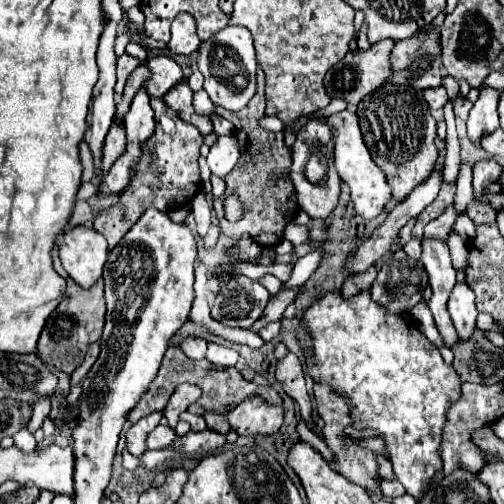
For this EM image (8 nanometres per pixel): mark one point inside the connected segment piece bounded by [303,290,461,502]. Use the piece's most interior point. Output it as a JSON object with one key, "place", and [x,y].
{"place":[395,379]}

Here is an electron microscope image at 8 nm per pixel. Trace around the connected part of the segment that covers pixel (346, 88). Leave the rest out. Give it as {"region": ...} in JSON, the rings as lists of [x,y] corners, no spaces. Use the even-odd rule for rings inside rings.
{"region":[[[381,40],[377,44],[371,44],[369,50],[361,52],[349,52],[343,62],[337,62],[329,72],[327,78],[323,78],[323,84],[327,86],[329,98],[341,98],[349,106],[357,106],[367,94],[375,92],[389,76],[391,76],[391,66],[389,66],[389,52],[393,48],[393,40]]]}

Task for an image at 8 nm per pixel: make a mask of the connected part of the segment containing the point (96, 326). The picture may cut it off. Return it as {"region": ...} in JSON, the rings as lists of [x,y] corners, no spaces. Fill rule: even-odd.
{"region":[[[67,278],[67,290],[69,294],[65,294],[65,300],[61,304],[63,308],[57,308],[49,316],[41,332],[41,338],[37,342],[37,352],[45,364],[55,366],[65,374],[71,374],[83,362],[87,348],[93,342],[101,340],[101,332],[105,324],[105,298],[103,298],[103,280],[97,280],[89,290],[85,290],[79,288],[71,278]]]}

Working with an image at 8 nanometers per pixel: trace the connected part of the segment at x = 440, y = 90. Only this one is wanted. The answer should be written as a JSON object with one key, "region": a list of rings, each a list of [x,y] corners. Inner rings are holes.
{"region":[[[443,86],[425,88],[425,90],[423,90],[423,98],[427,100],[427,104],[429,104],[431,110],[439,110],[439,108],[443,108],[443,104],[447,102],[447,92],[445,92]]]}

